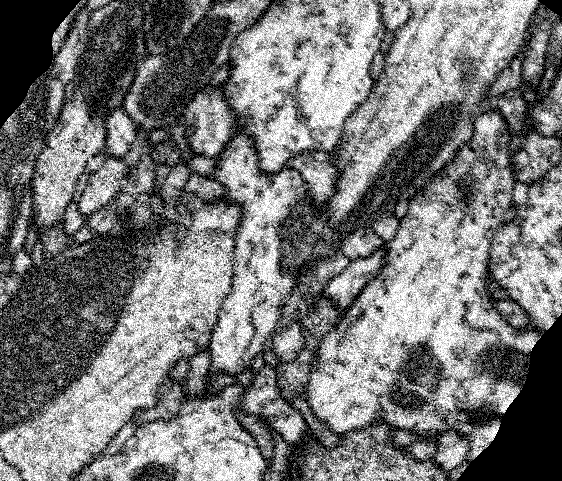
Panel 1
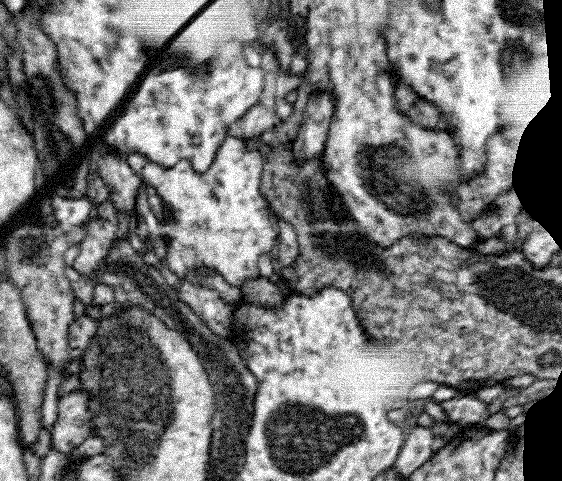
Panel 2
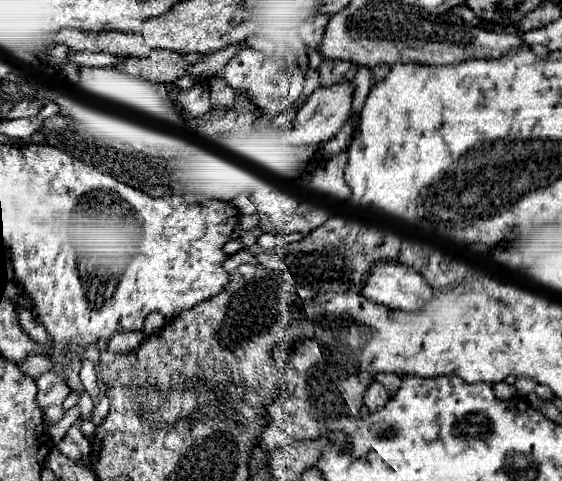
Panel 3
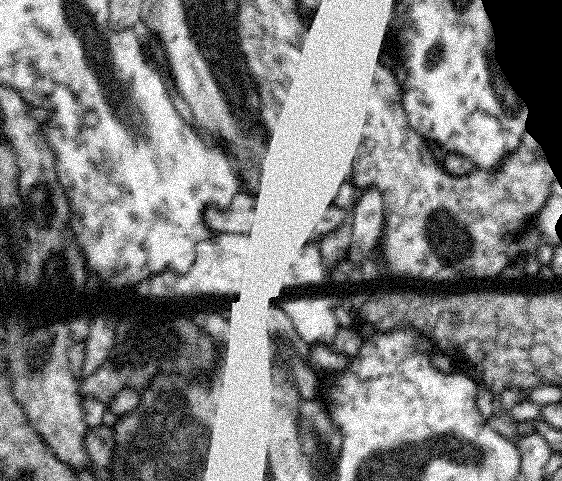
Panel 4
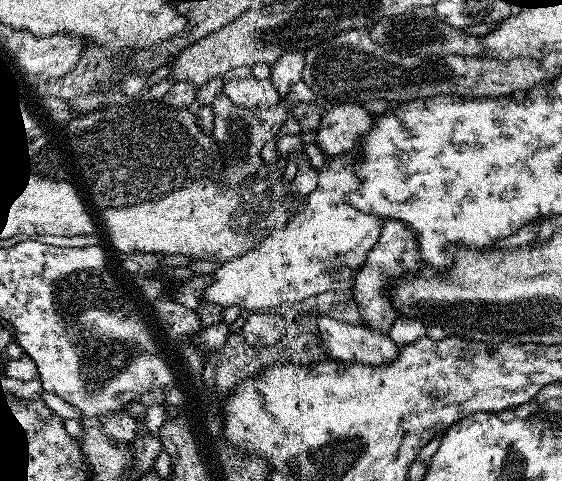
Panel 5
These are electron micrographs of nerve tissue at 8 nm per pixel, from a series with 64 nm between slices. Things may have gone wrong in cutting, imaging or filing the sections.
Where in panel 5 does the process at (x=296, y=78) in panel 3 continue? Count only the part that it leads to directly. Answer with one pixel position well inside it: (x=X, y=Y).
(x=253, y=93)

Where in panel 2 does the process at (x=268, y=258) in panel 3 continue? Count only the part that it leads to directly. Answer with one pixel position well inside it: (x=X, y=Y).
(x=288, y=253)

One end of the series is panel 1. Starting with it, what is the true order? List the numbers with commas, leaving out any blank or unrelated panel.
1, 5, 4, 2, 3

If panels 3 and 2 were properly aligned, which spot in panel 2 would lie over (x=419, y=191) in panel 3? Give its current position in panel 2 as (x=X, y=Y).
(x=186, y=94)

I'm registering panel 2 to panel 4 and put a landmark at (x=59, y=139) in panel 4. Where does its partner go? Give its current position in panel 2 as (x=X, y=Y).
(x=77, y=39)

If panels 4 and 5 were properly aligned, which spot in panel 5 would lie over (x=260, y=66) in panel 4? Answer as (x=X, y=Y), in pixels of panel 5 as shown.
(x=500, y=348)

